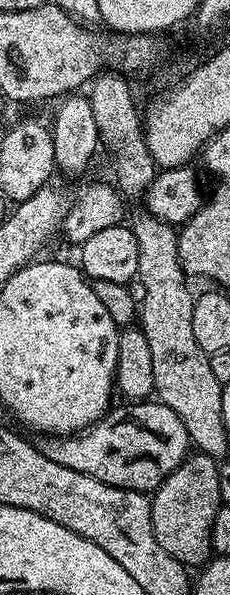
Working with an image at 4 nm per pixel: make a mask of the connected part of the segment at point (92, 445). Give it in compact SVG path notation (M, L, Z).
M134 401L130 408L115 406L85 430L72 435L42 435L36 446L44 457L88 473L104 485L129 491L153 493L191 454L192 444L184 421L161 401Z

